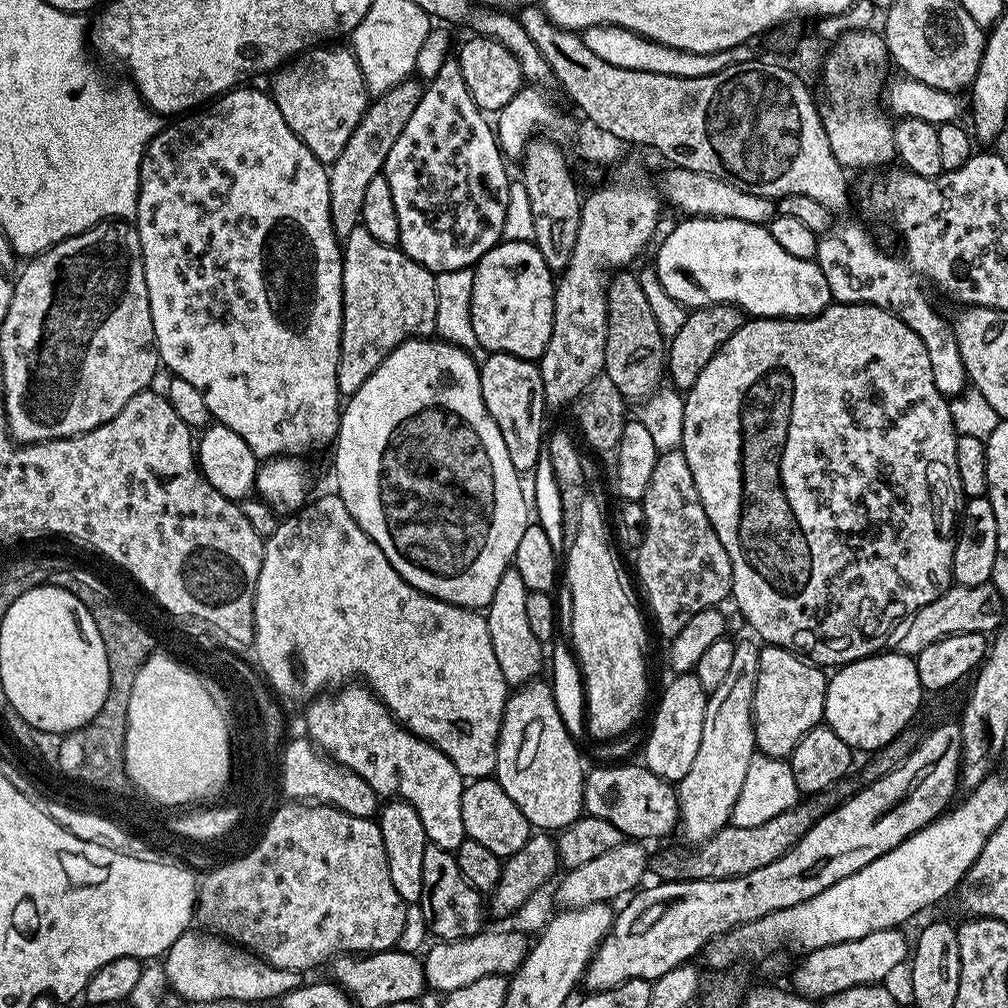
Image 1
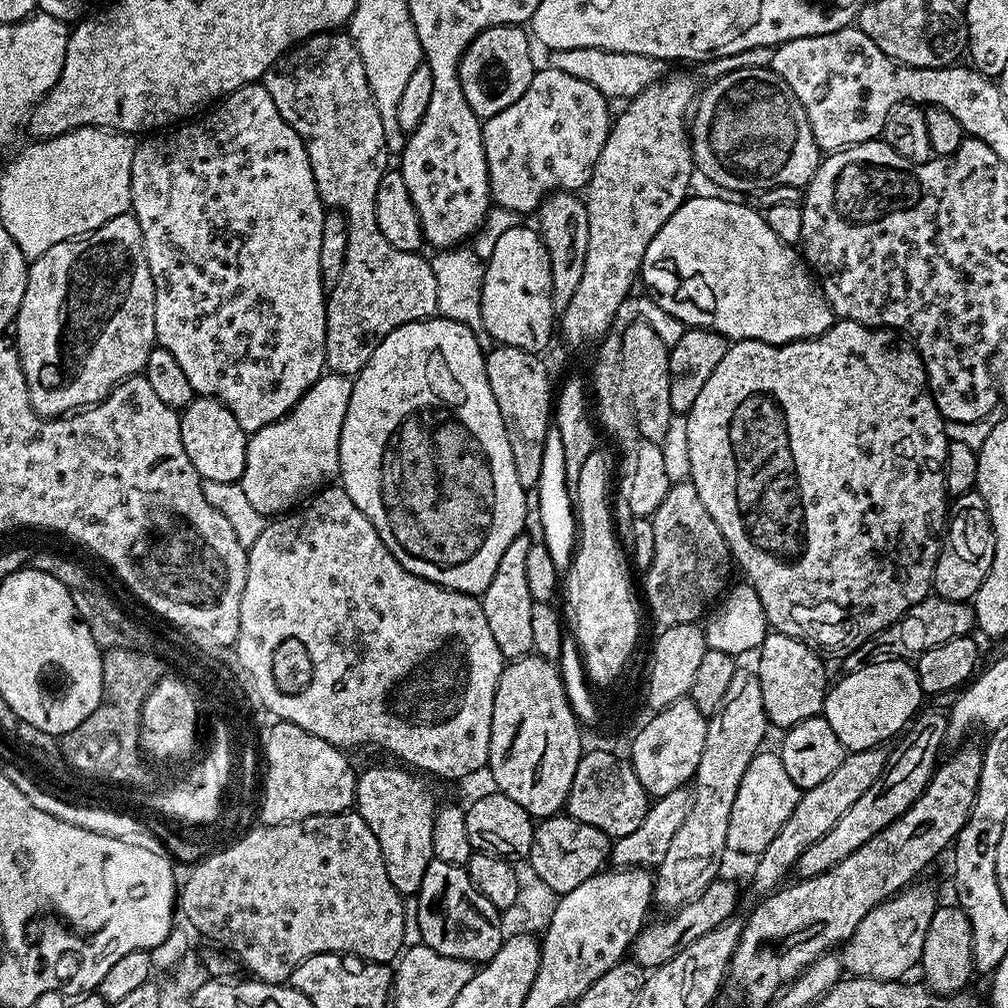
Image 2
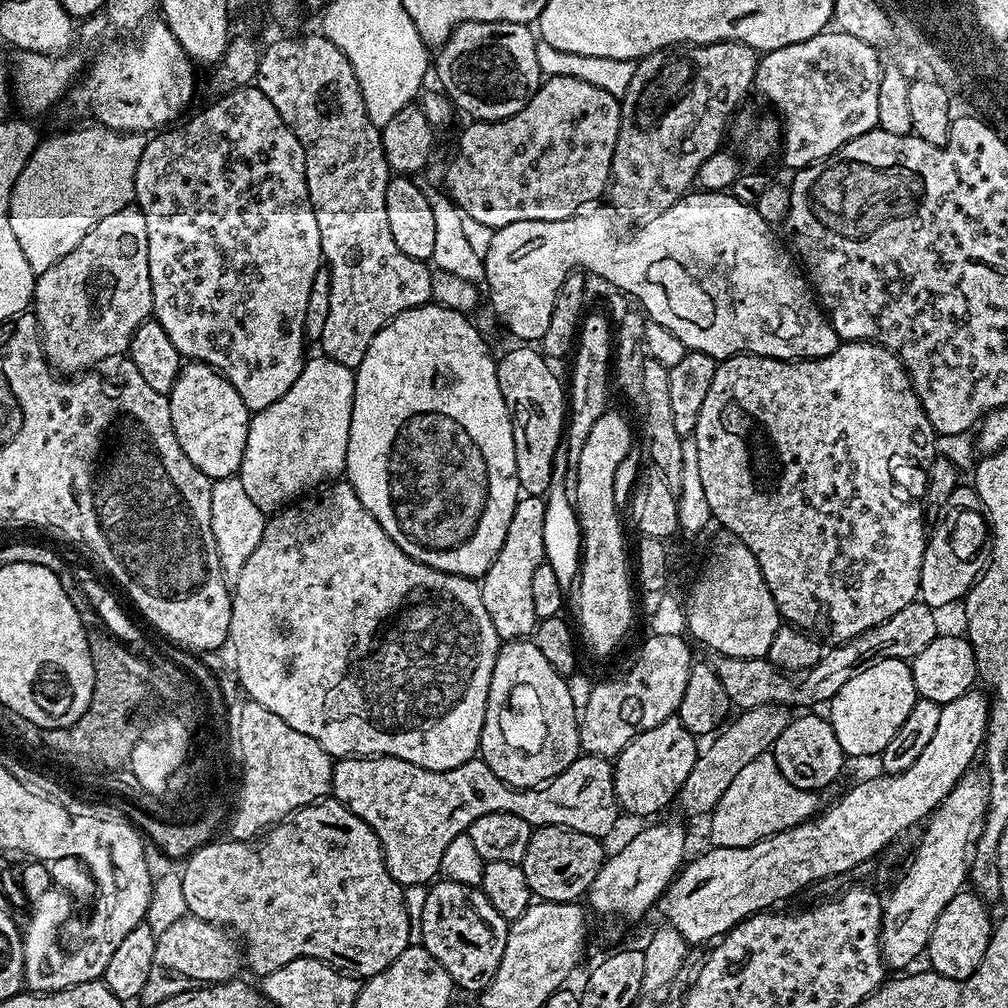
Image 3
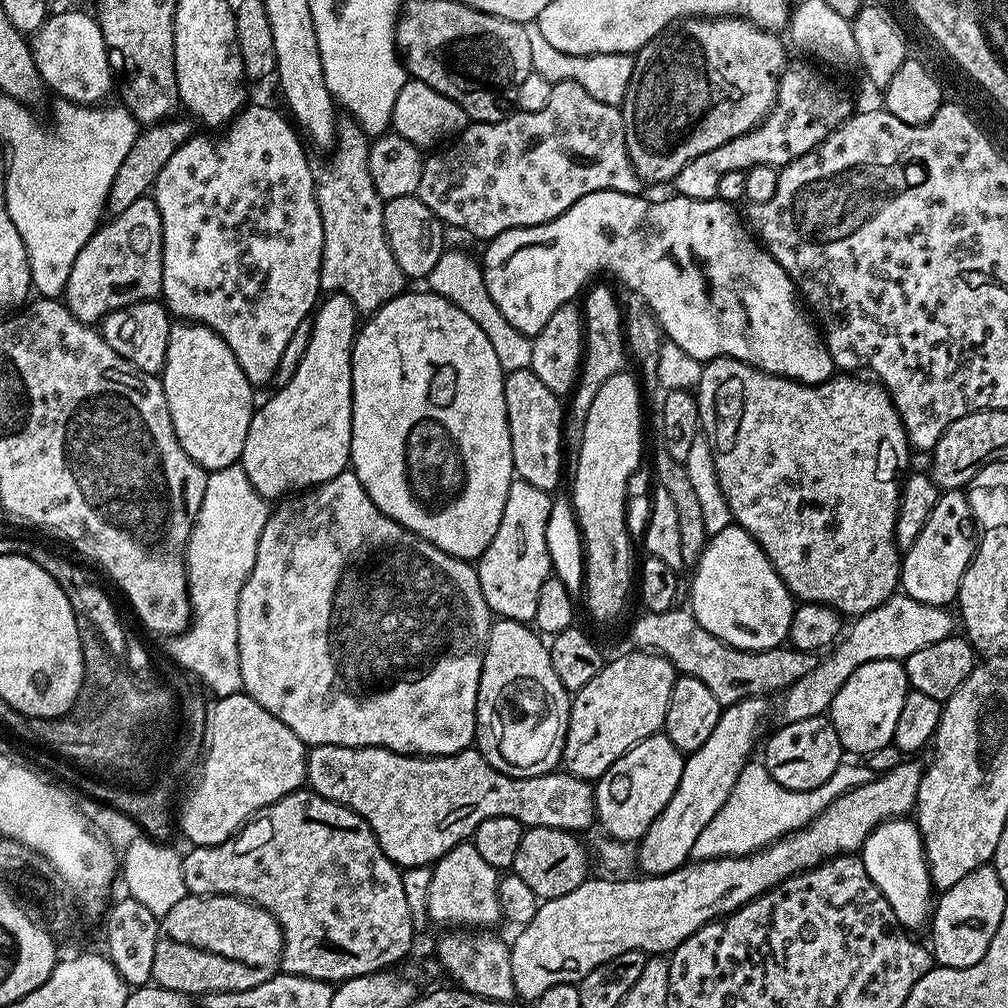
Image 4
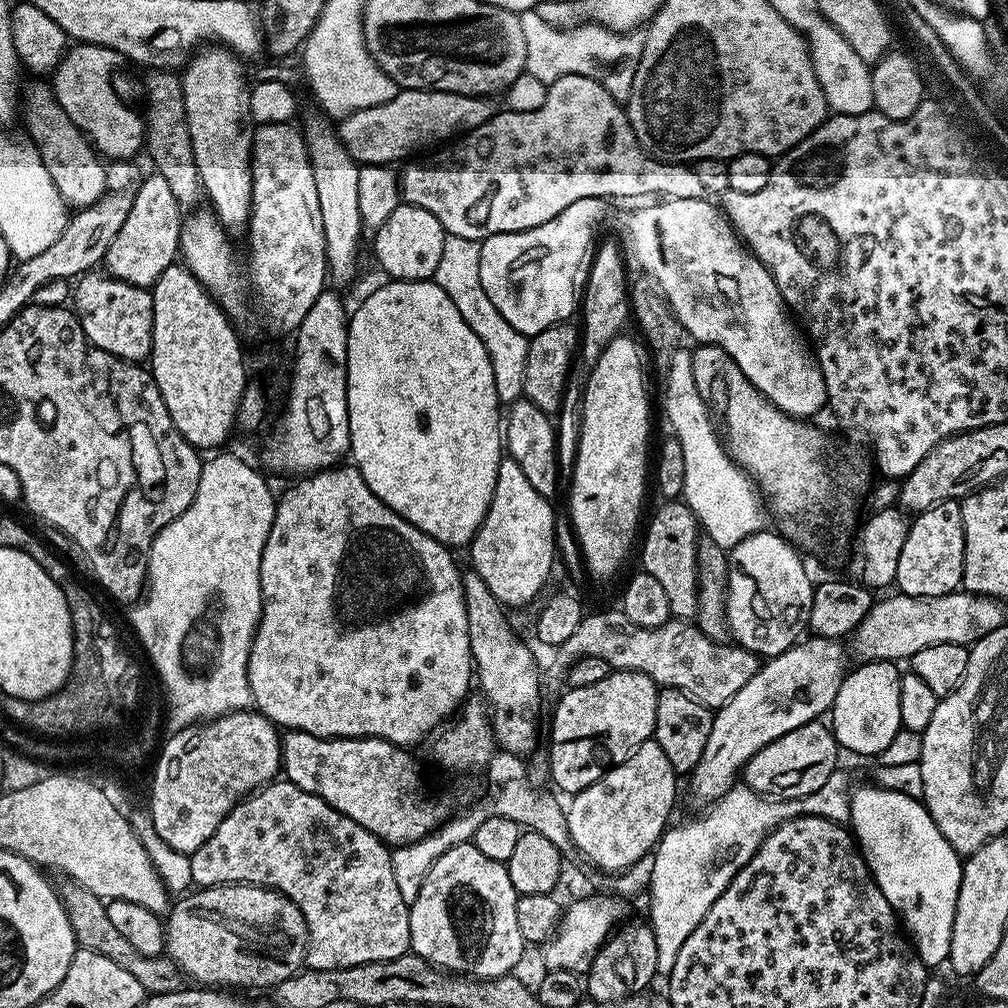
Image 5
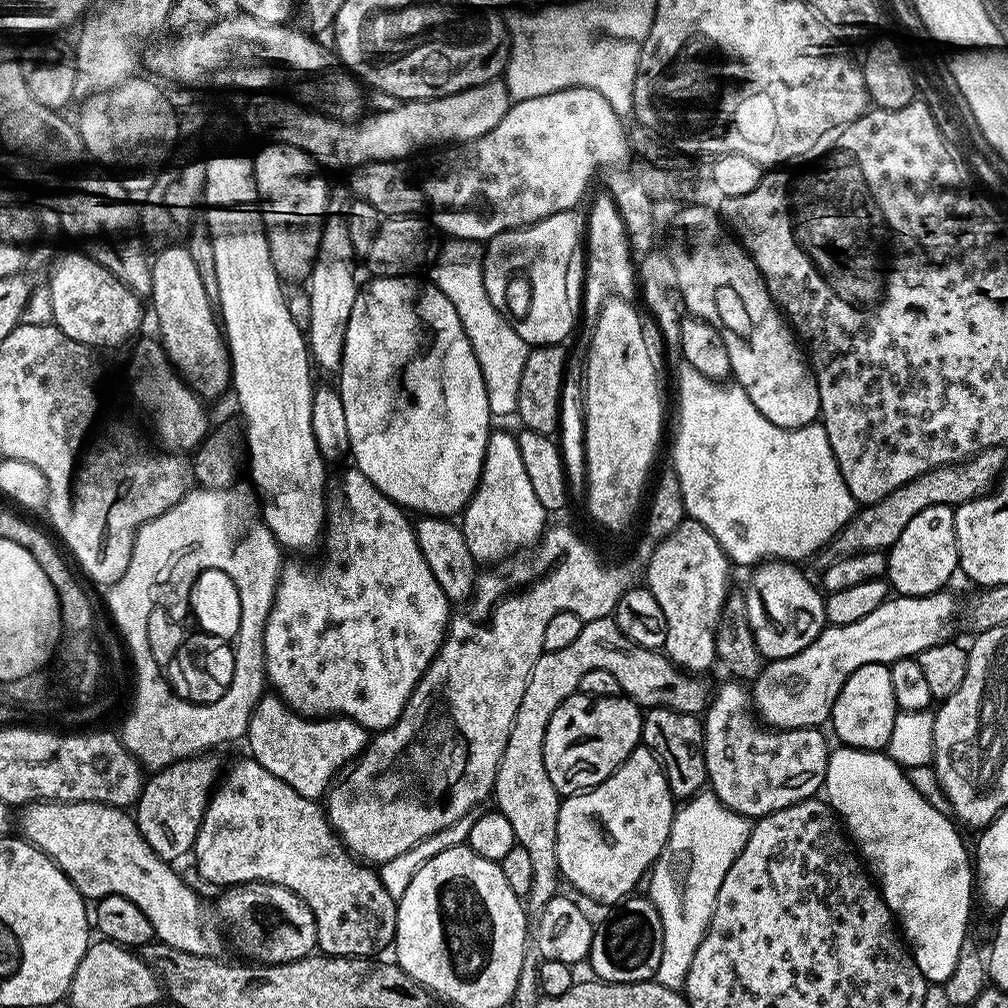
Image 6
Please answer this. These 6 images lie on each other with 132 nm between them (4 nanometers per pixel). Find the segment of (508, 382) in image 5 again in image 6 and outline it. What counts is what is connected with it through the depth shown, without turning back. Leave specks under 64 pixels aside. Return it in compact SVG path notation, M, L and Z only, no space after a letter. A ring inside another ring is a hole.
M451 238L439 245L431 265L431 283L435 284L446 298L450 298L450 306L454 306L458 313L458 322L462 322L462 330L466 330L466 338L478 358L478 366L482 370L482 378L486 382L486 398L490 402L490 410L493 417L512 416L518 406L518 386L522 386L522 366L526 366L526 358L530 346L514 330L512 321L504 313L490 302L490 294L486 294L486 282L484 281L484 248L475 240L453 240Z

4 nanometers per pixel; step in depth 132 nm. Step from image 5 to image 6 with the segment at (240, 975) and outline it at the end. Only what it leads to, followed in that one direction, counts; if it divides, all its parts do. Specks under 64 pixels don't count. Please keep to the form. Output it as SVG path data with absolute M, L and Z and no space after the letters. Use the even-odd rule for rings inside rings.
M249 882L243 886L227 889L228 897L224 900L224 916L228 920L244 920L232 936L236 944L256 962L270 964L292 964L295 960L304 960L317 951L316 922L310 906L290 890L277 884ZM260 920L285 920L288 924L276 924L267 928Z

